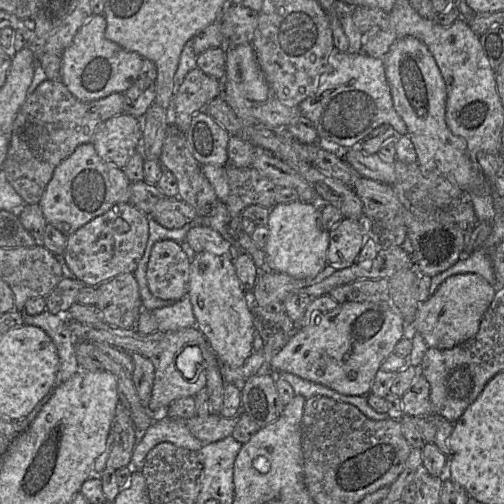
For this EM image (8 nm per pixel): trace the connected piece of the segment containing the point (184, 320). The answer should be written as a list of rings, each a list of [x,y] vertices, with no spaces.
[[[188,296],[171,305],[154,309],[151,313],[157,322],[157,331],[174,332],[196,325],[193,307]]]

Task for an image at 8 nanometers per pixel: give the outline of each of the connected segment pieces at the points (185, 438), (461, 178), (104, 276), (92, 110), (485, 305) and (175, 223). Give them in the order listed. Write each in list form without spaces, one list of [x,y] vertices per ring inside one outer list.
[[[163,413],[153,415],[153,423],[133,449],[130,467],[141,470],[148,452],[157,444],[170,442],[178,447],[199,451],[203,443],[188,429],[185,419],[173,419]]]
[[[406,36],[390,47],[383,61],[394,108],[406,124],[422,175],[444,177],[465,193],[481,187],[486,178],[475,157],[469,154],[464,139],[455,136],[447,126],[446,84],[428,47],[418,38]]]
[[[131,202],[118,203],[67,237],[62,254],[76,279],[97,286],[119,274],[134,273],[143,257],[149,236],[149,216]]]
[[[46,79],[27,95],[13,123],[7,158],[1,170],[25,204],[38,204],[55,167],[82,144],[90,143],[97,127],[104,121],[124,113],[124,93],[82,102],[62,81]]]
[[[478,274],[452,275],[432,296],[420,303],[411,330],[420,333],[429,348],[454,348],[477,334],[481,320],[491,305],[495,293],[496,288]]]
[[[165,197],[152,209],[150,218],[168,229],[178,229],[198,216],[196,210],[178,197]]]

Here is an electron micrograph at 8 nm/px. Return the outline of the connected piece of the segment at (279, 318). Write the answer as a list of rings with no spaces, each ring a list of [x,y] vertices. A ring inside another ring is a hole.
[[[251,303],[251,312],[256,331],[253,351],[264,351],[267,355],[273,356],[289,342],[296,332],[294,321],[284,312],[268,312],[253,303]]]

